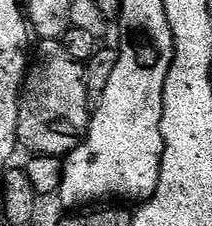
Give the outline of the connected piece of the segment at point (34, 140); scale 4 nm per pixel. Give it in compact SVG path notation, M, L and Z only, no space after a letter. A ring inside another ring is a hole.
M44 40L39 43L40 55L35 55L24 76L24 89L20 91L18 108L18 142L29 150L28 154L66 156L77 150L88 137L93 107L88 107L88 72L85 63L74 60L66 52L63 41Z

